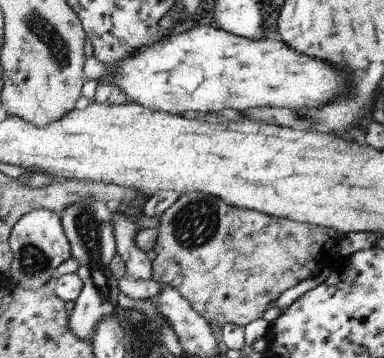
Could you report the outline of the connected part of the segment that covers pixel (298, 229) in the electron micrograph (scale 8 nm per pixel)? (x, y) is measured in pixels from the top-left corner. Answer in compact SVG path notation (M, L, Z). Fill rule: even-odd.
M199 192L180 195L159 217L153 251L152 272L158 283L171 286L208 325L233 324L244 327L262 317L267 304L321 269L330 269L339 258L336 247L341 234L332 229L231 207L216 197Z

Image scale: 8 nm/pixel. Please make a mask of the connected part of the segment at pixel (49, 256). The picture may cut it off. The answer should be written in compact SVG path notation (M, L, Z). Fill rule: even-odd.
M34 209L21 216L11 228L8 246L12 253L12 262L5 278L10 278L17 287L23 289L51 284L51 276L57 266L70 258L70 249L63 235L60 218L48 209Z

